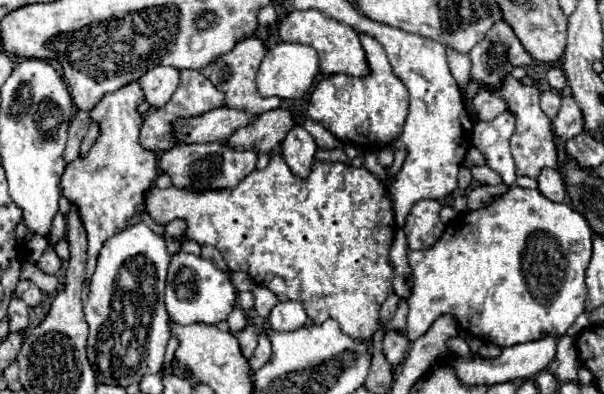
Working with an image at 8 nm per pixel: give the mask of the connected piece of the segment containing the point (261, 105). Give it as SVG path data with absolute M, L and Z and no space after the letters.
M247 36L243 40L239 40L235 44L235 48L223 56L219 56L213 64L211 64L211 74L209 80L215 84L215 88L219 88L221 92L225 92L225 104L229 108L241 108L241 110L249 110L251 114L263 114L267 110L279 108L281 98L263 98L257 92L257 84L255 84L255 72L261 64L261 60L265 58L265 44L261 38L257 36Z

